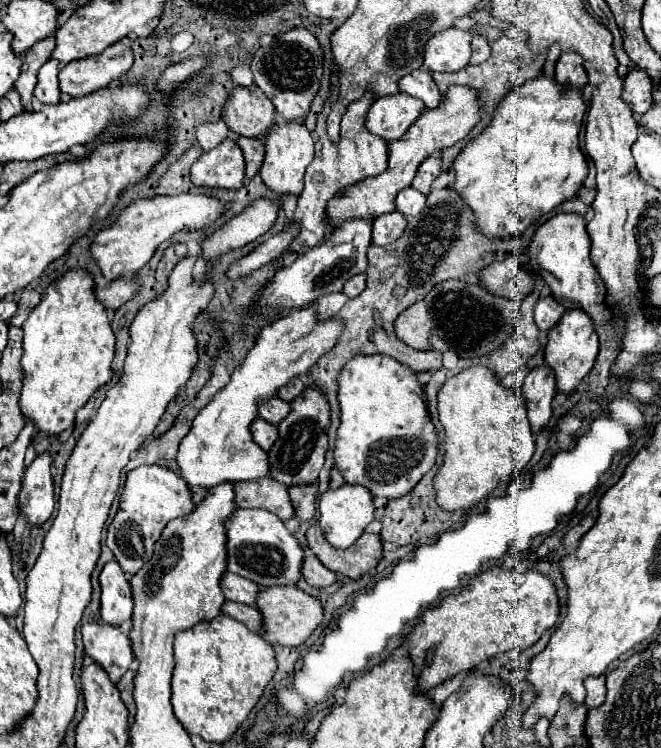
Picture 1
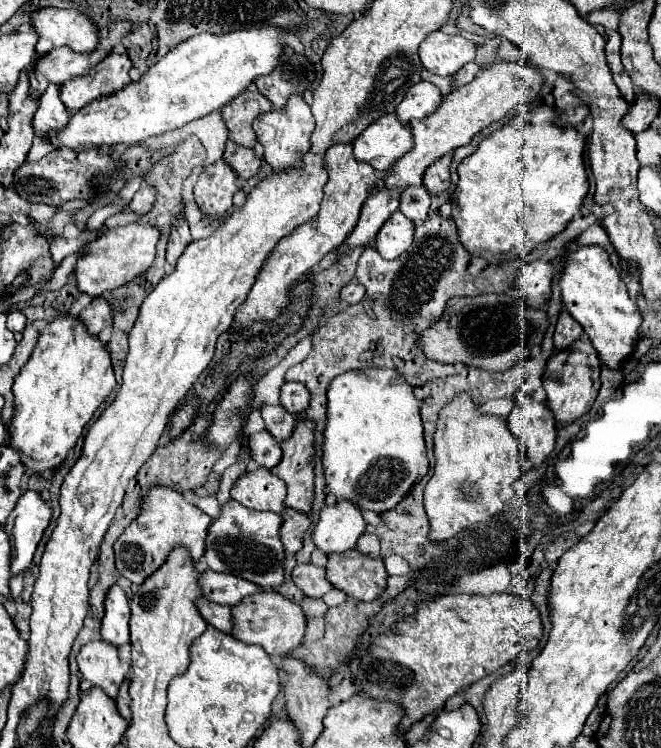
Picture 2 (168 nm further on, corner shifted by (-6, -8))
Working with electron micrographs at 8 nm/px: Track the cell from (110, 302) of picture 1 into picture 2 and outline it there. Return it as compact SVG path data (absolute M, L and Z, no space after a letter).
M98 296L98 298L94 298L94 302L88 308L84 308L80 312L80 318L84 320L84 324L88 326L88 330L92 334L98 334L104 326L112 324L112 320L114 320L114 308L110 306L108 298Z

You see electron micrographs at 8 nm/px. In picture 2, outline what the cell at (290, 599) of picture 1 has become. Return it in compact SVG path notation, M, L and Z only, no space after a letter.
M264 590L264 592L252 594L250 598L242 600L238 606L232 606L232 614L236 618L232 636L236 636L238 640L242 640L246 644L262 646L274 660L286 656L288 652L292 652L294 648L298 648L304 642L304 636L306 636L304 610L300 608L300 604L288 600L286 596L282 596L278 592Z

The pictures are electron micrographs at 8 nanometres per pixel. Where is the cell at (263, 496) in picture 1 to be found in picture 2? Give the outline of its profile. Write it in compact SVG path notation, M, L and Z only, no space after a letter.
M264 468L246 472L230 490L232 498L250 510L270 510L276 514L284 512L286 484L266 472Z

